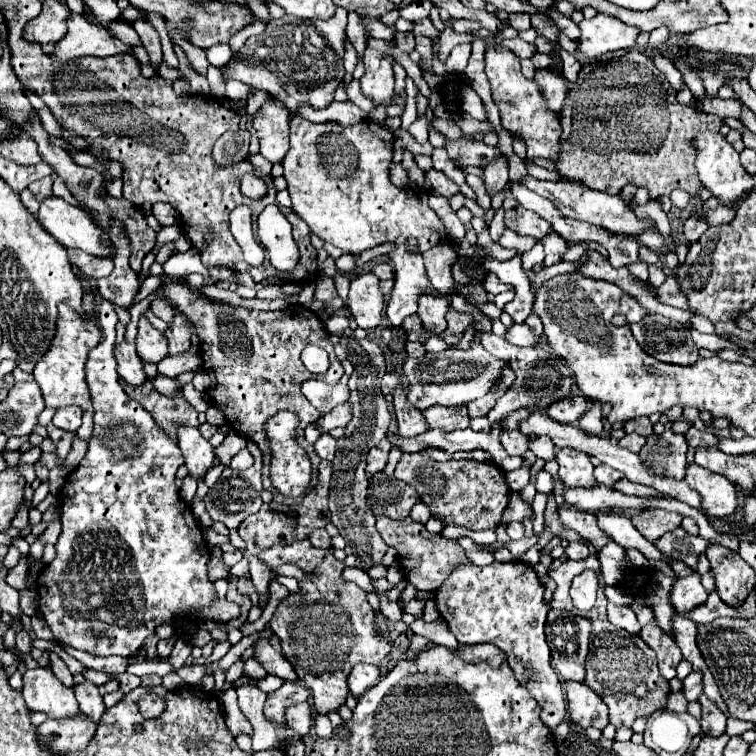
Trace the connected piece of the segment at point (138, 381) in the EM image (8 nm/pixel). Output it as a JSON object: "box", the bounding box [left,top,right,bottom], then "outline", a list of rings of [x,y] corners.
{"box":[115,342,147,386],"outline":[[[121,342],[115,346],[115,358],[117,358],[117,372],[119,376],[129,382],[131,386],[141,386],[147,380],[147,374],[143,370],[143,362],[135,352],[133,342]]]}

